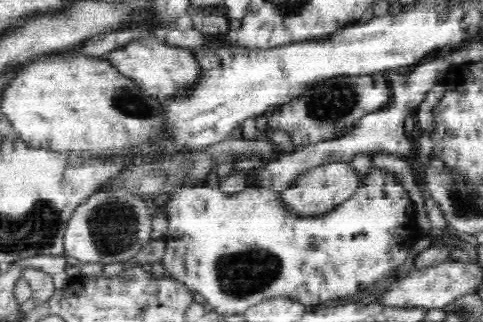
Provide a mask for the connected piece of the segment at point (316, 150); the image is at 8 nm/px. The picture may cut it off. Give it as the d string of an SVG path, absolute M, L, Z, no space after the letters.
M446 55L435 56L430 61L424 59L422 63L418 63L413 67L414 71L409 71L405 75L398 75L396 70L384 71L384 75L388 75L386 79L388 79L387 82L390 84L391 93L393 94L391 104L388 107L364 115L352 131L347 132L340 138L296 147L293 152L282 152L275 160L269 160L267 164L252 169L253 172L249 175L247 187L281 192L284 188L292 185L300 174L306 173L312 167L334 162L349 164L356 155L373 155L376 153L396 153L398 157L410 165L412 172L416 173L414 176L422 177L421 174L418 175L417 173L417 143L406 133L404 123L406 123L408 116L416 114L420 104L426 99L428 92L440 82L448 68L453 66L446 57Z

